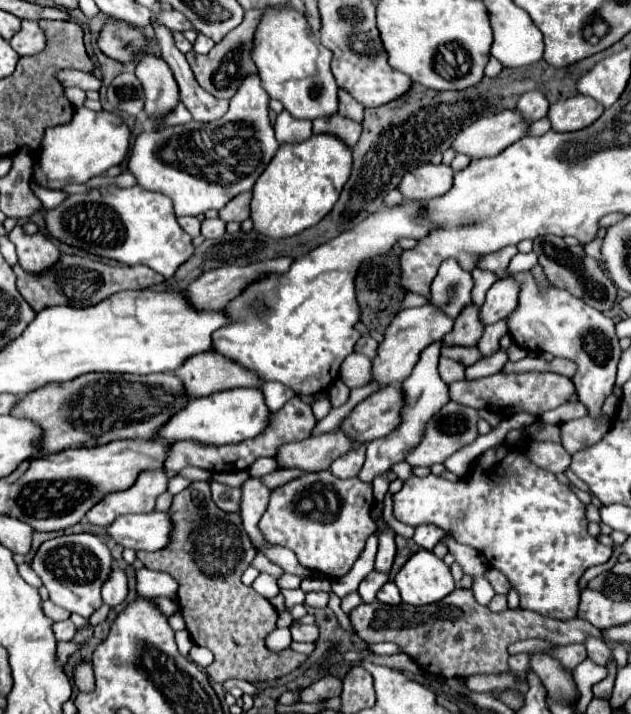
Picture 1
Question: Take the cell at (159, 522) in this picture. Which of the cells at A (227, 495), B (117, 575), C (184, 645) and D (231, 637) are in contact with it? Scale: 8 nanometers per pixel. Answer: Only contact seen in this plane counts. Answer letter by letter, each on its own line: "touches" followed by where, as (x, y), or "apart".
A: apart
B: apart
C: apart
D: touches (170, 538)

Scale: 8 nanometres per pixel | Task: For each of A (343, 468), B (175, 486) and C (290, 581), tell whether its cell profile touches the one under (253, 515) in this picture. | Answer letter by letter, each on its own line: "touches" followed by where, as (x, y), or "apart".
A: apart
B: apart
C: apart

